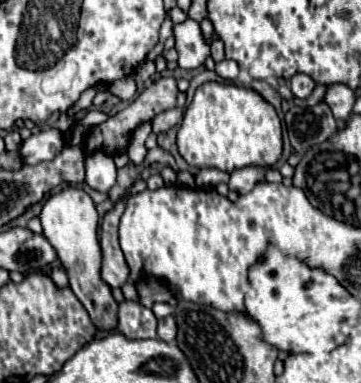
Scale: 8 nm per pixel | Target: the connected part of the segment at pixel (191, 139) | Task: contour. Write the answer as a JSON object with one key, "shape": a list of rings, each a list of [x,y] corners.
{"shape":[[[205,82],[185,108],[177,146],[187,164],[233,172],[245,166],[273,166],[281,158],[281,122],[275,108],[255,90],[231,82]]]}

